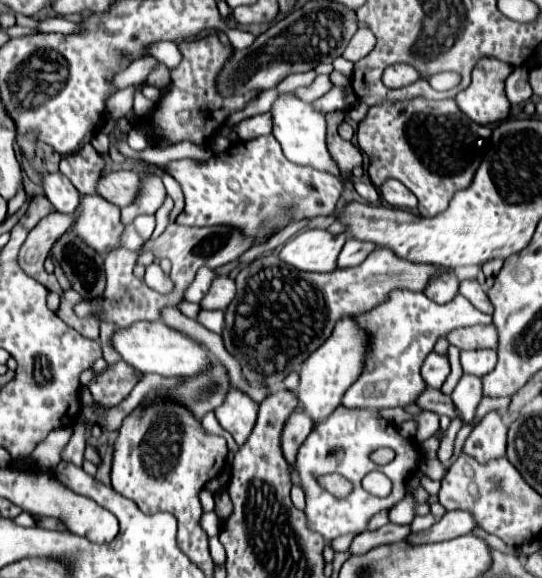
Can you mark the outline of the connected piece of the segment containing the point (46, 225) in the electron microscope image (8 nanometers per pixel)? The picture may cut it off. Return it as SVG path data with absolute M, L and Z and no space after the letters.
M53 212L41 218L39 224L29 232L27 240L23 242L17 262L19 266L37 282L43 282L49 290L61 294L61 288L57 286L55 276L49 276L43 268L43 262L48 257L53 244L65 233L67 228L71 228L73 216L71 214L62 215L60 212Z

